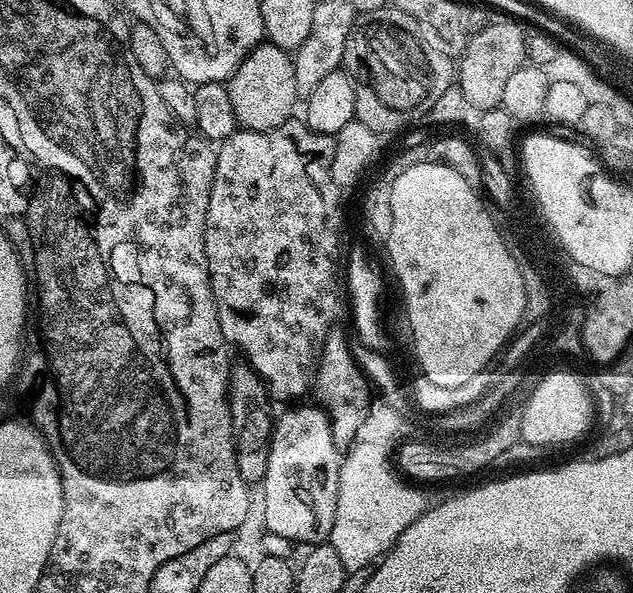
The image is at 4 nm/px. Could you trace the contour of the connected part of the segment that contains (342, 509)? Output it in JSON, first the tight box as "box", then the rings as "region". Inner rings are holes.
{"box":[328,447,427,572],"region":[[[357,447],[352,459],[341,459],[335,525],[328,542],[333,544],[335,553],[339,553],[339,561],[343,561],[346,572],[364,572],[370,565],[376,564],[386,551],[392,549],[398,531],[406,529],[415,520],[417,511],[426,505],[427,495],[422,491],[418,488],[405,490],[393,479],[386,468],[386,454],[382,447]]]}

